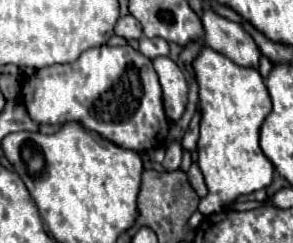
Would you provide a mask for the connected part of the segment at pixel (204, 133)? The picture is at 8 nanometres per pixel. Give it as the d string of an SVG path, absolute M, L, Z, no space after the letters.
M211 47L201 49L193 61L193 69L199 85L201 109L201 137L197 143L197 155L209 189L209 195L201 199L198 211L211 215L221 211L223 205L235 201L239 195L271 185L273 165L259 147L259 129L271 113L271 99L263 77L255 67L235 65Z

